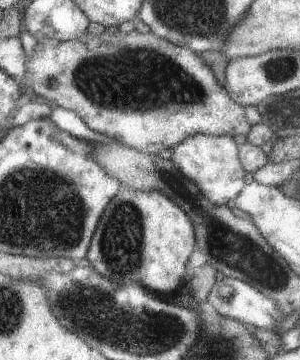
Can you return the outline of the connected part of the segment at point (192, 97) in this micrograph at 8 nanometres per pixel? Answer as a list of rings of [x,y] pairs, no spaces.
[[[118,30],[115,33],[103,31],[100,35],[85,32],[69,41],[39,37],[24,69],[19,81],[21,90],[29,89],[37,100],[50,106],[73,111],[91,131],[103,133],[125,147],[147,155],[158,155],[161,149],[171,149],[193,133],[233,138],[246,135],[251,127],[244,109],[229,99],[217,84],[209,65],[197,52],[179,47],[151,32],[141,34],[133,30],[124,34]]]

